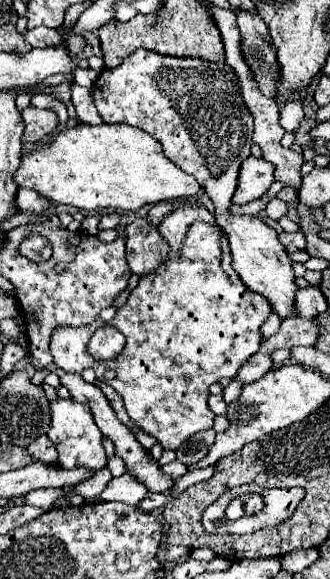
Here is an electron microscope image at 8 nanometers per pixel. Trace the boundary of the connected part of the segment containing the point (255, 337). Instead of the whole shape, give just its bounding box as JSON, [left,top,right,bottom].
[50,221,269,449]

